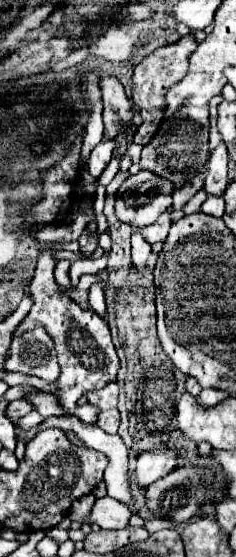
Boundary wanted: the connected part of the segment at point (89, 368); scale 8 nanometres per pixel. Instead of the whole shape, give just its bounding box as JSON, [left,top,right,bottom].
[16,248,120,414]

